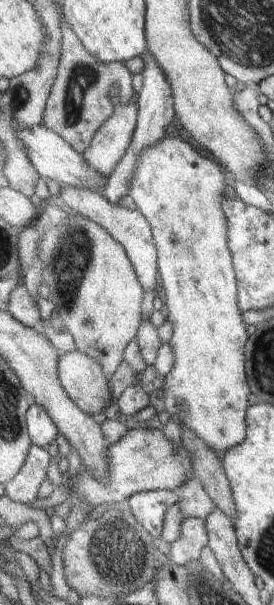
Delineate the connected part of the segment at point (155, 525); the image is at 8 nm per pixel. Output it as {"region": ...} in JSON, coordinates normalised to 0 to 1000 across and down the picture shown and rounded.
{"region":[[[588,810],[496,815],[467,825],[460,833],[562,889],[588,889],[606,845],[650,830],[657,830],[650,813]]]}

